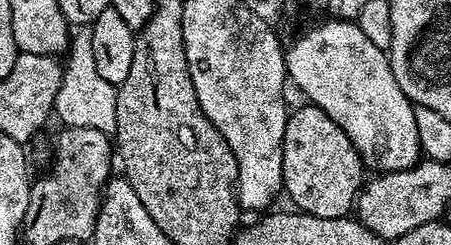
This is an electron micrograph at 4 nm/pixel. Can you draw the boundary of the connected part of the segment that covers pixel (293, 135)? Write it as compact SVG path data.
M303 104L300 110L290 111L285 124L283 141L283 190L291 197L296 211L312 214L318 218L345 218L352 213L359 191L365 185L365 163L359 151L351 142L351 137L339 127L320 106Z

